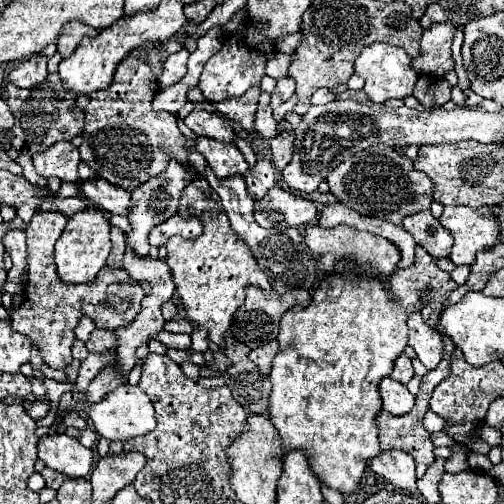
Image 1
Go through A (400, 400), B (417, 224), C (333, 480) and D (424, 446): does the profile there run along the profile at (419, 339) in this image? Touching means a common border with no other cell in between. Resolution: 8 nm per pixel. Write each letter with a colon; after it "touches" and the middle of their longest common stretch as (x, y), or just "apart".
A: apart
B: apart
C: touches (408, 330)
D: touches (442, 352)

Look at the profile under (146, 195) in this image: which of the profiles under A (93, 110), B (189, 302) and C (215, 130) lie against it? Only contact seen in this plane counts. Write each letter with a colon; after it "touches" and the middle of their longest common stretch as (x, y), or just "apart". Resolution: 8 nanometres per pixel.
A: touches (161, 171)
B: touches (183, 191)
C: apart

